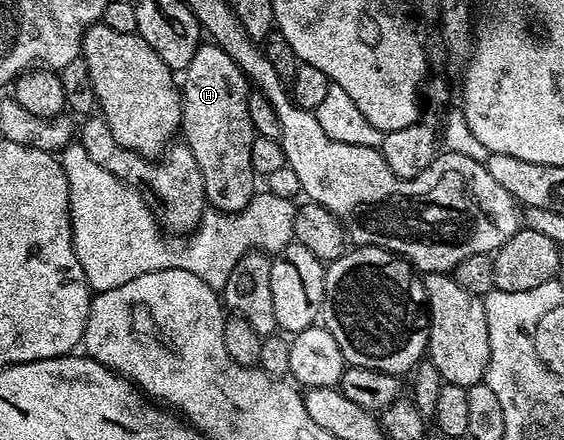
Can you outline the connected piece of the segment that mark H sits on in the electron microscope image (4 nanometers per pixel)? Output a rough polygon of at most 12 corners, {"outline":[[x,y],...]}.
{"outline":[[199,45],[180,82],[180,134],[207,203],[256,193],[248,79]]}

